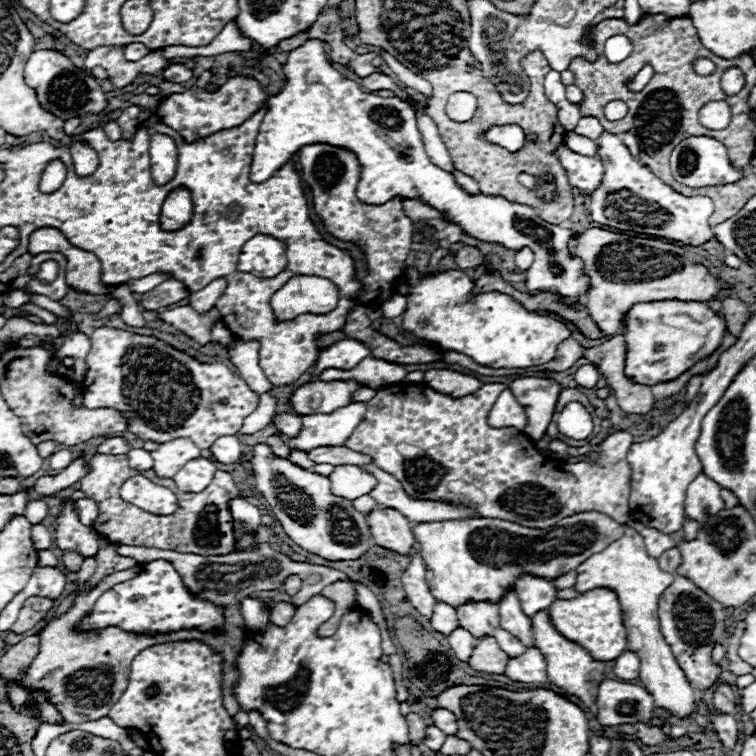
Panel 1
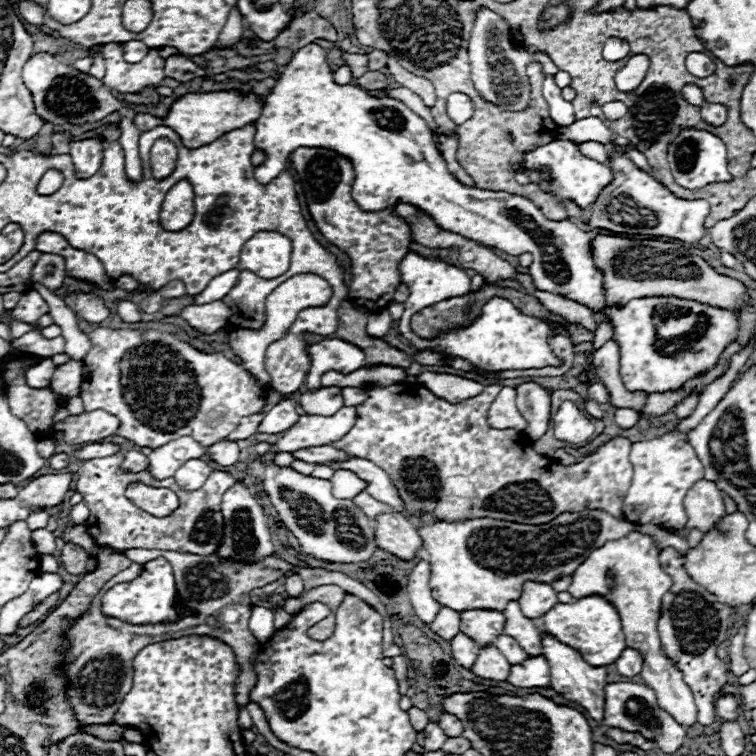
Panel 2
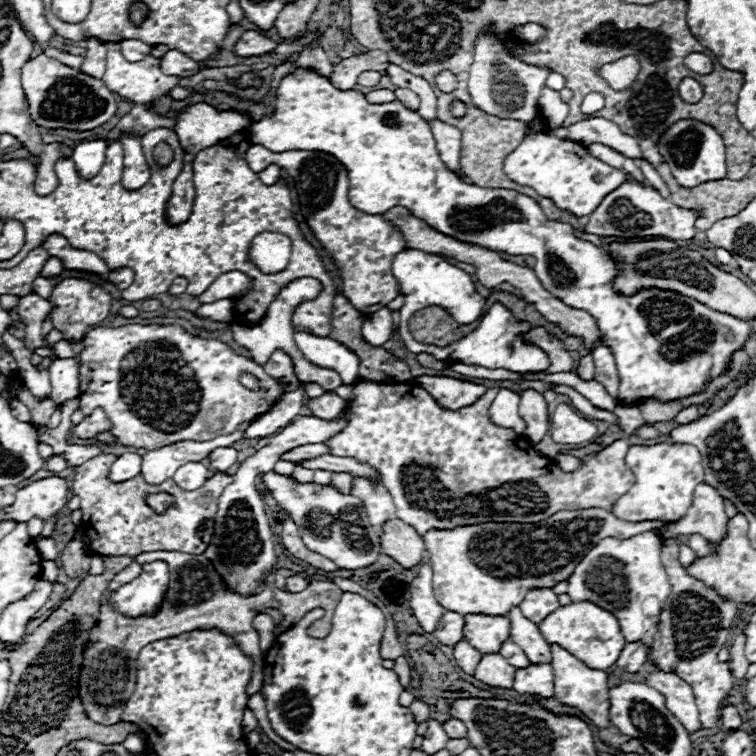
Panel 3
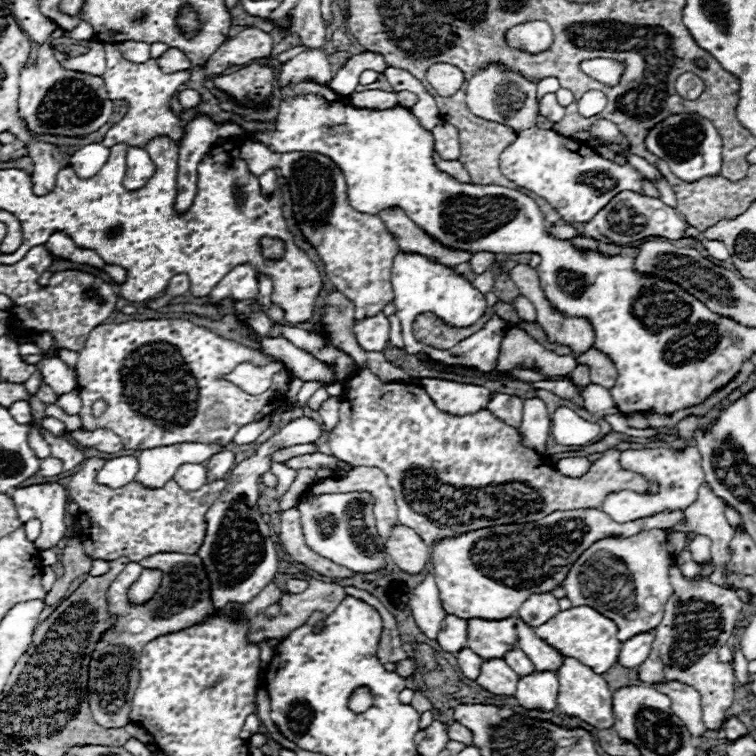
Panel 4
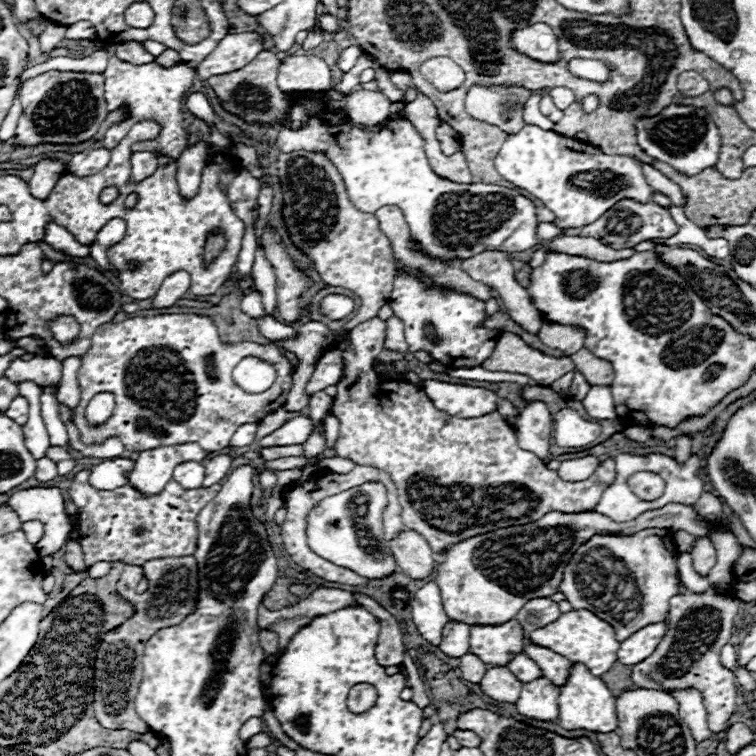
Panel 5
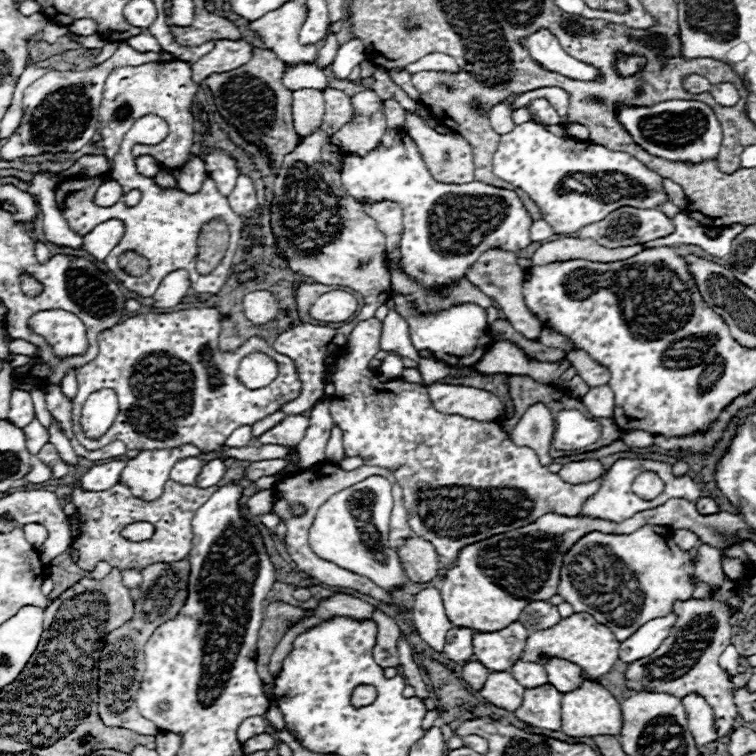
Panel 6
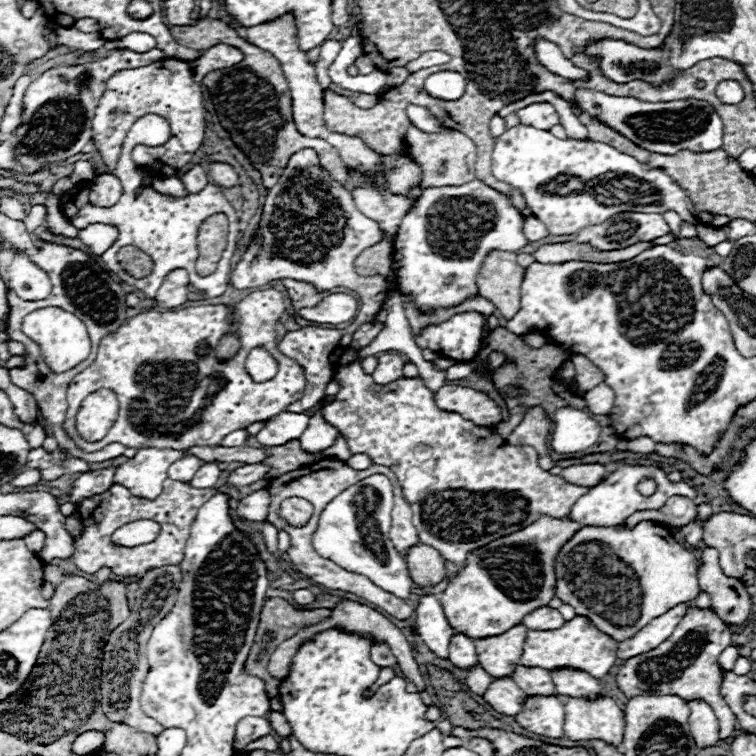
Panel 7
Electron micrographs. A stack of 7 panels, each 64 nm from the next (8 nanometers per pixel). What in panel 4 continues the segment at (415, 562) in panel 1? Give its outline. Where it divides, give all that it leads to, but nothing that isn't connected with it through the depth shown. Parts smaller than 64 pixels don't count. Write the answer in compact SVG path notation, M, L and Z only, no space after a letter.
M428 574L426 580L416 586L414 596L410 598L410 608L414 622L422 630L422 634L426 634L430 640L436 640L440 626L446 618L446 612L442 608L440 594L432 574Z

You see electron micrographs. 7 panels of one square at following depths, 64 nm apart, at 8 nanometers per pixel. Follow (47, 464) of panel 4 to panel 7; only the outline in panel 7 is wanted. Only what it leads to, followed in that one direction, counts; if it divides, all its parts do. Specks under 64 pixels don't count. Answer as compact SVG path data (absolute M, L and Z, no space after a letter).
M26 470L26 472L18 474L18 476L6 486L6 492L10 492L10 488L24 488L24 486L38 484L38 480L40 480L40 472L38 472L38 470Z

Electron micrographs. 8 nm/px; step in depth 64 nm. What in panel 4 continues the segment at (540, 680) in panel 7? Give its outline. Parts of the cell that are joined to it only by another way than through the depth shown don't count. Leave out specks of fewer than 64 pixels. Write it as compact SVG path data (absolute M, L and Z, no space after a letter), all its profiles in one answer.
M514 648L512 652L508 652L508 656L504 656L504 660L506 660L506 664L508 664L510 668L514 668L514 672L516 672L518 676L528 676L528 674L536 672L534 664L530 662L530 658L528 658L520 648Z

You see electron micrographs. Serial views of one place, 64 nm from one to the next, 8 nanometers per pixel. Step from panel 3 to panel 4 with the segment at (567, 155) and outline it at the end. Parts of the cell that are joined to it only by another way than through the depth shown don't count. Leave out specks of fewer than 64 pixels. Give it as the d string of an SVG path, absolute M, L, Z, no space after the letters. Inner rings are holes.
M536 126L518 132L516 140L504 148L504 152L500 154L500 172L516 186L528 188L530 192L544 198L566 224L590 222L600 212L600 208L604 208L614 198L614 194L622 190L644 194L642 176L634 166L630 164L620 166L612 160L602 158L586 142L566 138L562 134L556 134L554 130L542 130ZM584 172L608 172L608 176L616 180L616 192L606 192L604 196L600 196L600 192L592 192L592 188L580 184L580 174Z

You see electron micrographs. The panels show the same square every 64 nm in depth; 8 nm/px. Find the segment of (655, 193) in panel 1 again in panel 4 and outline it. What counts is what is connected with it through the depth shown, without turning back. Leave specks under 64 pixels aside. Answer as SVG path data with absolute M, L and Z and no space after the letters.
M622 192L608 206L604 206L596 218L592 218L588 224L582 226L582 234L602 240L602 242L612 242L618 246L626 246L626 244L632 246L648 236L678 240L682 236L684 228L686 228L686 220L682 218L682 214L678 214L676 210L666 206L662 200L640 196L634 192Z

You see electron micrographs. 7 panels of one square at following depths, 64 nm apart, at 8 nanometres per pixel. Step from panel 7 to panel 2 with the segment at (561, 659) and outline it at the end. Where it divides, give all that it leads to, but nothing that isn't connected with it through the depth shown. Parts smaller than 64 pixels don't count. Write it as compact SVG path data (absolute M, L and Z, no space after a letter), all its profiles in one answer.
M600 596L580 598L574 604L556 604L556 608L544 614L542 626L552 638L578 650L590 666L608 666L618 660L626 648L620 616L616 608L612 604L606 604L606 600Z

